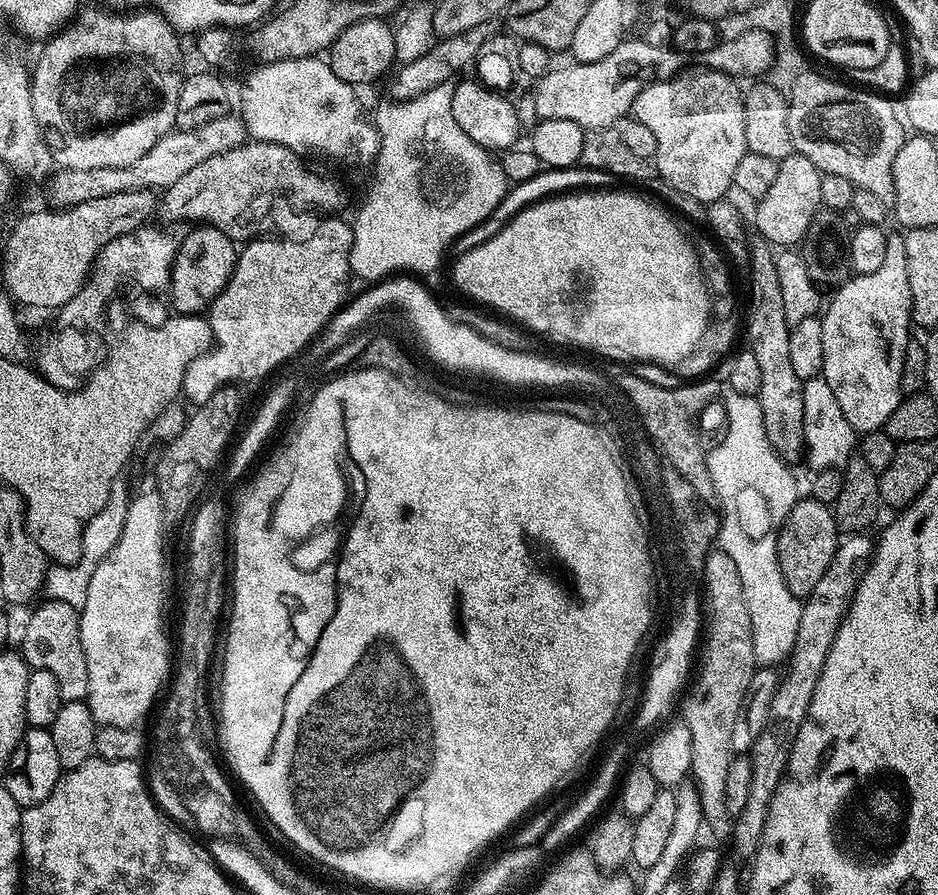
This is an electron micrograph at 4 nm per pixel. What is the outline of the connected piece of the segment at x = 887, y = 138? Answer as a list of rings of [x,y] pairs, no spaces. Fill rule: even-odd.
[[[815,70],[799,75],[792,88],[786,93],[792,147],[799,155],[810,158],[810,162],[814,162],[814,166],[820,173],[838,174],[839,177],[846,178],[846,182],[850,182],[855,188],[873,193],[879,201],[890,206],[894,202],[892,167],[898,150],[904,145],[906,128],[898,115],[897,105],[895,108],[888,101],[891,99],[887,95],[861,88],[839,84],[838,81],[831,80],[830,77],[823,76]]]

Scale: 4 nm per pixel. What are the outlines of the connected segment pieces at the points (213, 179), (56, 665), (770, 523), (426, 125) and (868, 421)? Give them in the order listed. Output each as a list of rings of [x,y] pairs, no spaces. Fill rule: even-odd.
[[[252,140],[234,146],[234,150],[226,150],[222,154],[214,154],[214,158],[206,158],[204,162],[198,162],[198,166],[194,166],[194,170],[182,174],[182,178],[178,178],[178,182],[174,182],[170,187],[163,189],[162,199],[159,201],[158,208],[168,220],[196,220],[200,224],[213,224],[218,230],[222,230],[222,234],[226,234],[234,241],[247,242],[253,238],[259,237],[267,228],[272,228],[276,224],[276,216],[292,216],[295,212],[324,212],[320,214],[336,214],[340,207],[344,204],[344,188],[336,180],[331,180],[328,176],[319,176],[316,172],[311,172],[303,164],[305,162],[299,155],[291,152],[286,146],[278,144],[269,144],[266,141]]]
[[[60,598],[48,600],[41,608],[35,608],[31,609],[32,617],[24,624],[24,637],[18,645],[20,655],[24,657],[29,669],[37,668],[54,674],[65,704],[87,701],[90,674],[86,670],[86,654],[82,650],[79,611]]]
[[[731,390],[725,391],[722,399],[726,406],[728,432],[717,448],[707,453],[710,478],[714,482],[718,508],[722,513],[718,544],[723,552],[730,554],[730,559],[734,561],[734,566],[738,566],[738,574],[742,577],[742,594],[746,598],[746,610],[750,610],[756,663],[760,666],[774,666],[778,664],[778,660],[785,661],[792,652],[794,637],[798,634],[802,603],[801,597],[795,596],[782,578],[776,545],[780,527],[786,522],[798,499],[796,480],[788,469],[791,467],[774,450],[770,438],[766,438],[766,422],[762,422],[762,406],[759,400],[755,396],[738,394]]]
[[[451,83],[439,84],[426,94],[418,94],[409,100],[387,102],[376,112],[374,125],[380,136],[380,148],[374,161],[376,181],[372,193],[356,212],[352,225],[352,249],[349,273],[364,282],[379,282],[393,274],[420,274],[432,272],[440,264],[448,243],[455,236],[476,228],[510,191],[506,174],[502,174],[499,159],[489,149],[478,146],[466,134],[462,134],[458,122],[454,122]]]
[[[889,235],[886,258],[882,266],[874,270],[874,274],[853,275],[851,279],[833,294],[829,304],[827,301],[819,317],[822,328],[822,375],[826,382],[830,382],[830,390],[834,390],[834,398],[838,398],[838,406],[842,406],[842,414],[846,414],[846,422],[850,422],[852,429],[857,434],[879,432],[902,399],[900,381],[906,376],[906,346],[910,343],[908,328],[913,327],[910,274],[906,270],[903,235]]]

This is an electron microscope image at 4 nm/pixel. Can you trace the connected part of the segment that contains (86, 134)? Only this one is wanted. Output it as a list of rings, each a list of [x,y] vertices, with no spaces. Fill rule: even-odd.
[[[81,7],[76,15],[43,45],[45,48],[41,50],[36,65],[33,63],[30,68],[34,118],[38,118],[38,126],[42,129],[43,147],[45,149],[48,147],[49,154],[57,160],[60,168],[94,170],[102,166],[130,166],[130,162],[142,158],[142,154],[146,154],[146,150],[150,150],[154,142],[158,142],[166,133],[176,128],[178,94],[182,81],[182,73],[180,74],[181,37],[172,24],[166,22],[166,18],[155,10],[128,10],[121,14],[116,10],[101,8]]]

